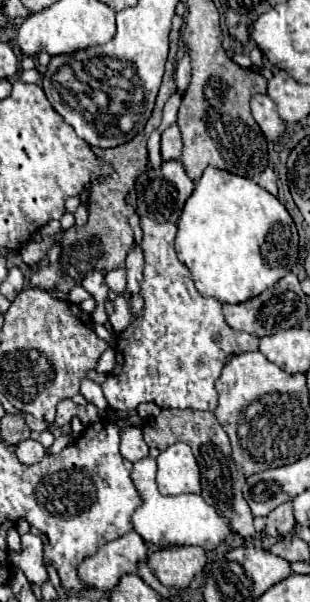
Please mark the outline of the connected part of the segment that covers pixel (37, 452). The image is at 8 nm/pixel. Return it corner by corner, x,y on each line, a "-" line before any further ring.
26,439
26,441
22,441
22,443
16,445
16,457
20,459
20,463
34,465
34,463
40,463
44,455
46,455
46,449
42,447
40,441

